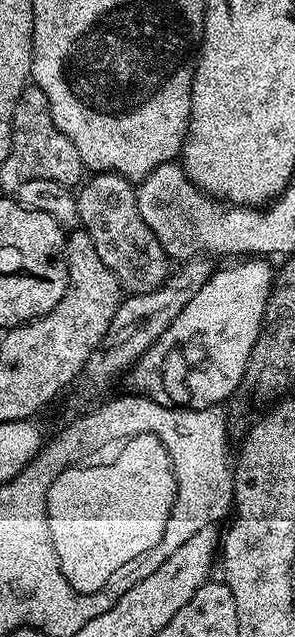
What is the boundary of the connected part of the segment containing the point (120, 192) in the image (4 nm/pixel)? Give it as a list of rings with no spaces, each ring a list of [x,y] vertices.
[[[91,173],[75,193],[80,226],[93,239],[97,255],[113,271],[120,290],[128,294],[147,293],[162,285],[169,276],[167,252],[157,243],[157,235],[145,227],[137,207],[137,189],[127,178],[116,173]]]

